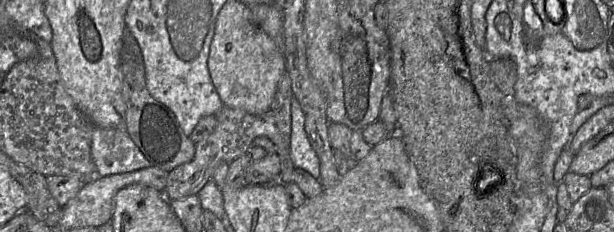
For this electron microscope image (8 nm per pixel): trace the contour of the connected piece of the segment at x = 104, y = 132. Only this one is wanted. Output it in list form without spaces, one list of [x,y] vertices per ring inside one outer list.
[[[94,127],[91,158],[101,177],[152,166],[123,128]]]

